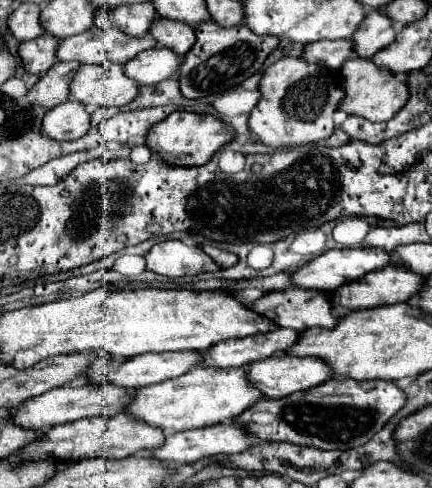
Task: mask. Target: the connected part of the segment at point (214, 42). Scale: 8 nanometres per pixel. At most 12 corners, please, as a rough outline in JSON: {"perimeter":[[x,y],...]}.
{"perimeter":[[215,21],[179,69],[187,99],[241,85],[279,37]]}

